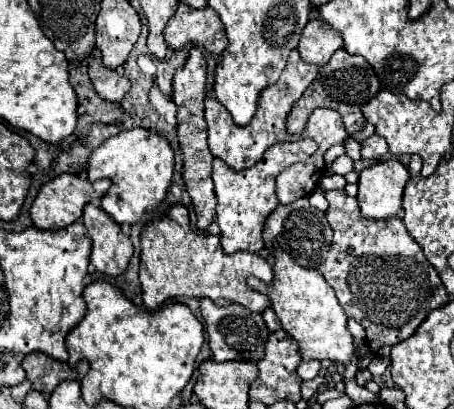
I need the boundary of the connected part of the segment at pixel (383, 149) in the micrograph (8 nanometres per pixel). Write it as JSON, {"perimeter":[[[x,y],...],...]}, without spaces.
{"perimeter":[[[371,135],[361,145],[361,155],[363,155],[363,159],[369,159],[369,161],[379,161],[387,151],[389,151],[387,141],[379,135]]]}

